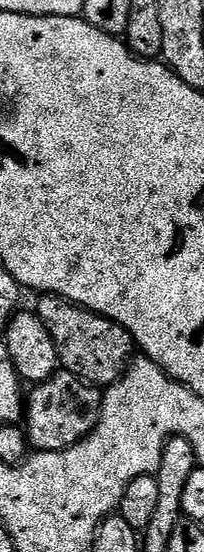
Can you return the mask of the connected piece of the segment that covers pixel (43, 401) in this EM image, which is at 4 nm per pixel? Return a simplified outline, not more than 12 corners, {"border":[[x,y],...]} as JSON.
{"border":[[65,371],[24,401],[31,450],[63,453],[100,419],[103,390]]}

